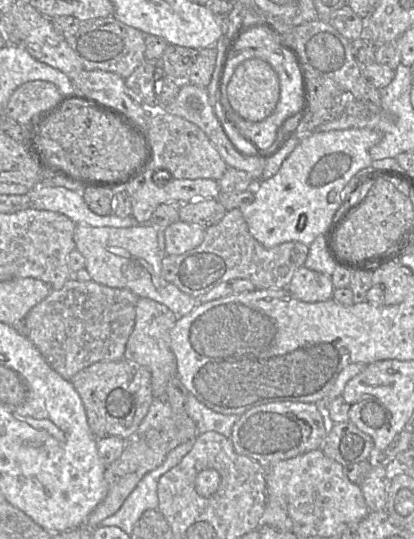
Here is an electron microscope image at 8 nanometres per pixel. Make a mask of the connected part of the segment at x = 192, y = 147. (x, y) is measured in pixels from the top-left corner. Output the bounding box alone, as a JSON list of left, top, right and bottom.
[147,109,228,181]

